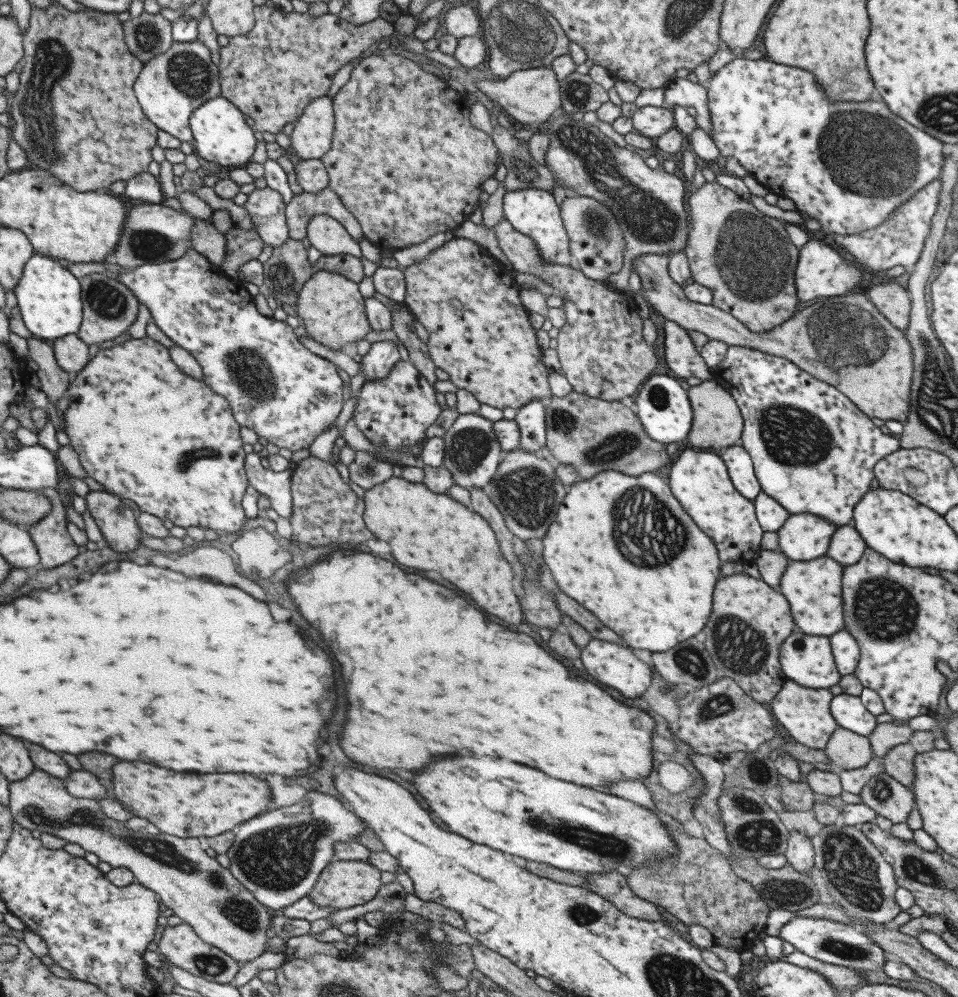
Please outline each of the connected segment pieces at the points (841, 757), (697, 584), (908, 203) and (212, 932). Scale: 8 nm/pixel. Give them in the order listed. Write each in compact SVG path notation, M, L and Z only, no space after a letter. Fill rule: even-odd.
M837 727L823 748L832 768L836 765L844 770L861 768L871 759L871 747L866 736Z
M599 472L589 480L575 482L543 536L541 556L563 594L583 604L601 624L621 636L625 644L649 652L665 652L703 628L711 614L713 586L721 576L715 544L691 522L671 496L669 486L653 472L635 478L621 472ZM657 530L663 536L655 536Z
M939 179L933 180L933 184L927 184L925 188L921 188L921 192L917 192L911 200L906 200L896 210L890 212L888 218L875 228L863 230L857 234L828 234L833 237L833 244L839 246L841 250L849 252L864 272L877 274L883 270L889 270L893 266L903 266L906 270L911 270L917 258L919 258L919 250L925 242L925 237L929 234L929 226L931 226L931 216L935 212L937 200L939 200L939 189L941 183Z
M35 768L31 771L25 778L16 781L8 782L8 810L10 811L10 817L13 821L15 821L19 826L23 828L31 830L39 830L41 833L52 834L53 836L57 836L57 838L62 838L66 843L78 844L86 850L87 852L92 852L99 858L101 862L107 862L111 868L119 868L123 867L132 872L134 876L134 880L139 884L142 884L145 888L151 890L158 896L158 900L161 901L161 904L164 904L169 910L172 910L177 916L180 918L183 923L188 924L193 932L203 941L205 944L210 944L215 948L224 952L227 956L230 956L233 960L237 961L240 965L245 964L245 962L249 962L249 960L253 960L253 958L257 958L260 954L266 950L265 944L267 944L268 937L265 935L265 930L270 926L271 920L269 919L270 914L254 896L252 892L249 892L238 880L232 877L232 874L223 866L219 865L214 858L209 857L203 849L199 847L199 841L197 841L197 837L193 838L179 838L171 835L166 835L165 833L158 834L148 834L148 833L139 833L138 831L134 832L130 829L127 829L123 822L119 822L117 820L113 820L109 818L107 815L101 812L100 806L98 802L93 799L81 798L81 797L73 797L70 796L67 791L65 791L64 787L64 779L58 779L42 770Z

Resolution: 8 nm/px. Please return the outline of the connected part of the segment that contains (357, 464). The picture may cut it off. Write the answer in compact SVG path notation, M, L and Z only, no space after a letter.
M355 451L354 459L348 464L348 477L351 482L364 490L381 484L391 477L391 464L374 459L367 451Z

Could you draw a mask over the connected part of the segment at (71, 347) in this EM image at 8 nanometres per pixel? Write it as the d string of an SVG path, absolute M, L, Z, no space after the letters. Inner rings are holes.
M76 334L53 340L52 351L58 367L66 373L79 372L89 360L89 350Z

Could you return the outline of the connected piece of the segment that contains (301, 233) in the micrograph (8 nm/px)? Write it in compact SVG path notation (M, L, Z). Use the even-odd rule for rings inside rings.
M328 187L316 193L305 191L292 195L284 208L288 237L300 241L306 236L307 223L316 214L325 214L334 218L353 240L359 241L363 238L362 230L355 217L343 206L337 194Z

